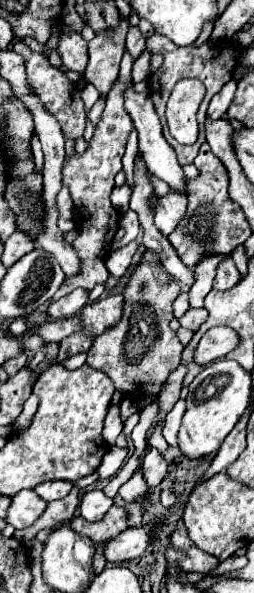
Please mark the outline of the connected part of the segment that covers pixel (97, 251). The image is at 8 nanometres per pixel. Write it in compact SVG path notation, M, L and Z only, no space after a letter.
M124 53L118 81L114 83L114 87L110 89L110 93L106 97L106 109L96 125L96 131L92 135L88 149L82 155L74 153L70 159L64 161L62 185L66 185L70 189L70 195L72 195L72 201L74 201L74 207L76 207L76 213L80 219L80 227L78 227L80 235L72 245L74 245L76 253L80 255L80 259L84 261L84 277L68 277L64 281L64 285L60 287L60 291L52 297L52 301L72 293L78 287L92 291L94 285L106 283L106 279L110 275L104 265L104 257L110 251L110 243L118 231L118 219L120 219L120 213L110 203L110 195L115 188L116 173L122 169L122 153L126 147L128 133L134 128L130 115L124 109L124 97L122 97L126 83L132 83L130 71L132 71L132 57L128 57L128 53Z

